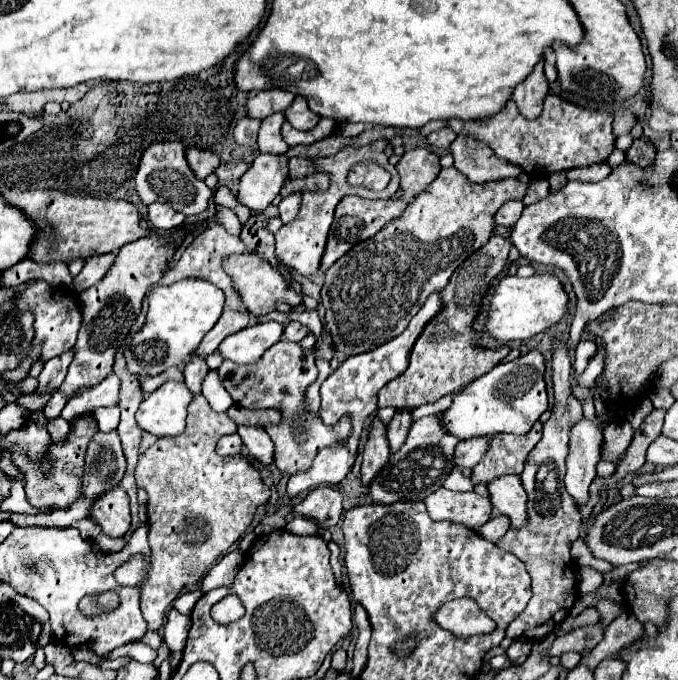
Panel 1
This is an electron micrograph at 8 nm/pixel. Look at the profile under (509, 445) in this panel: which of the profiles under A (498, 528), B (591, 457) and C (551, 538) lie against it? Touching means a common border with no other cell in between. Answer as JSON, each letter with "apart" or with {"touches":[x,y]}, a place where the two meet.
{"A":"apart","B":"apart","C":{"touches":[532,449]}}

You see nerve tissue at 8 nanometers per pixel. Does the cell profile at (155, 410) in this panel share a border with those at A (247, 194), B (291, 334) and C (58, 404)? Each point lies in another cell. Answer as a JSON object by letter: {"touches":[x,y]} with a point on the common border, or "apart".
{"A":"apart","B":"apart","C":"apart"}

